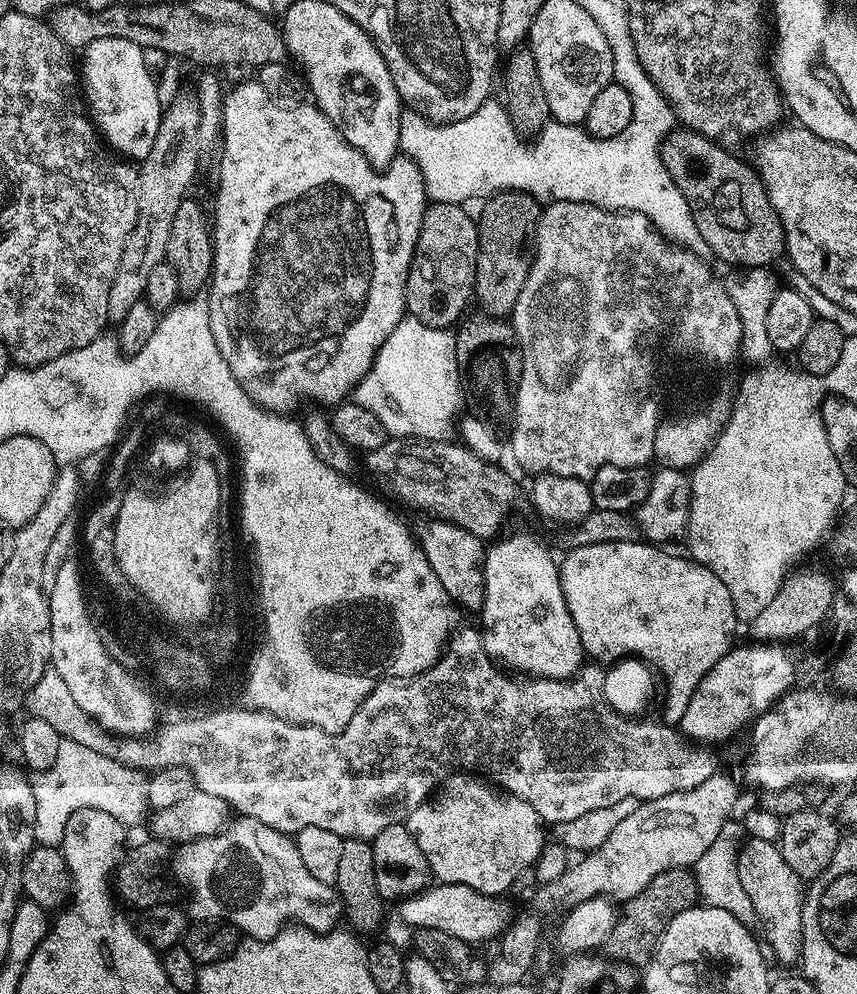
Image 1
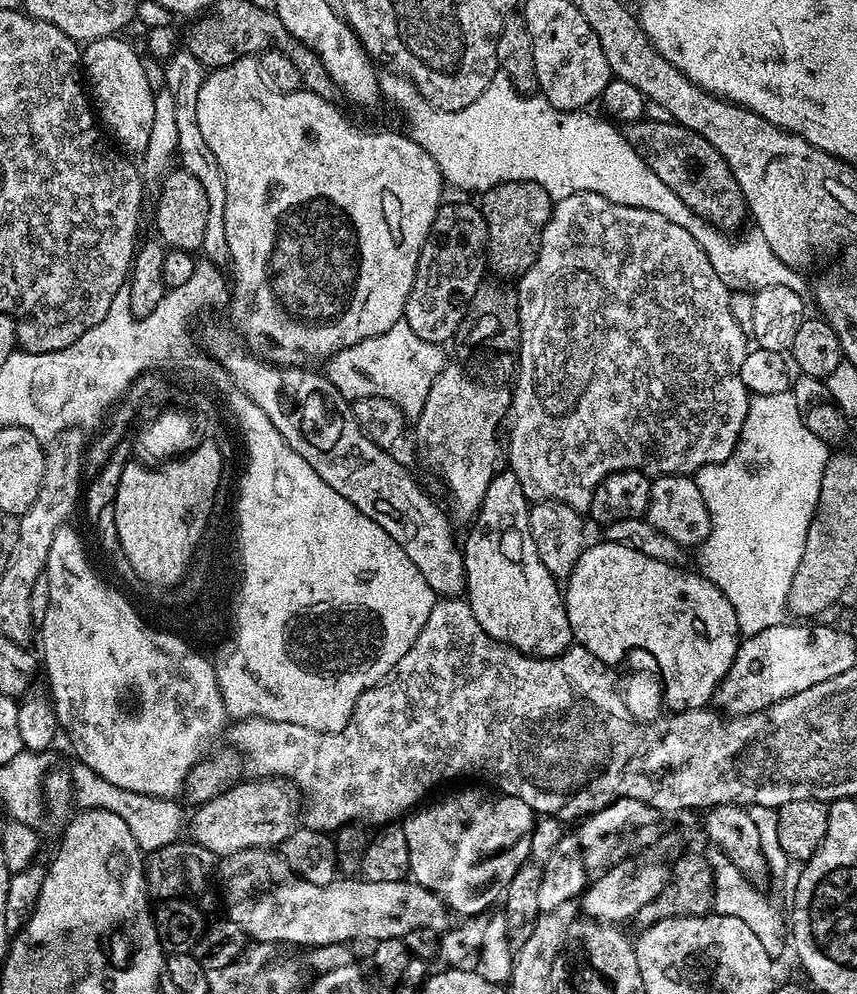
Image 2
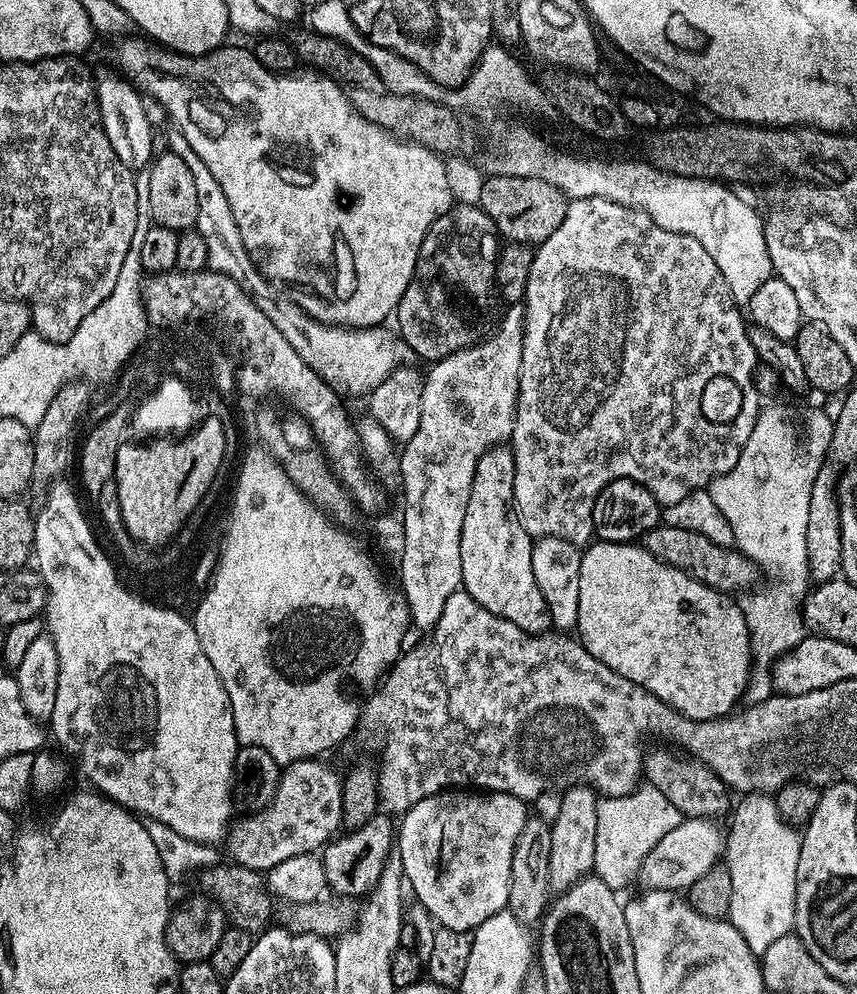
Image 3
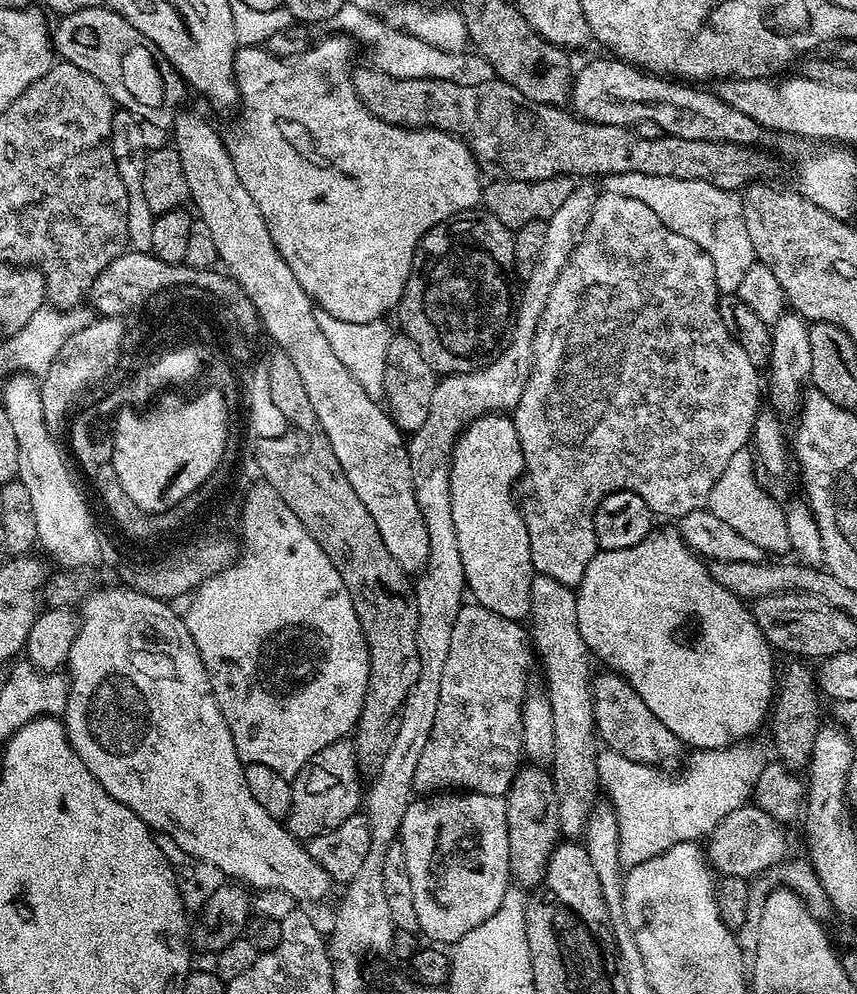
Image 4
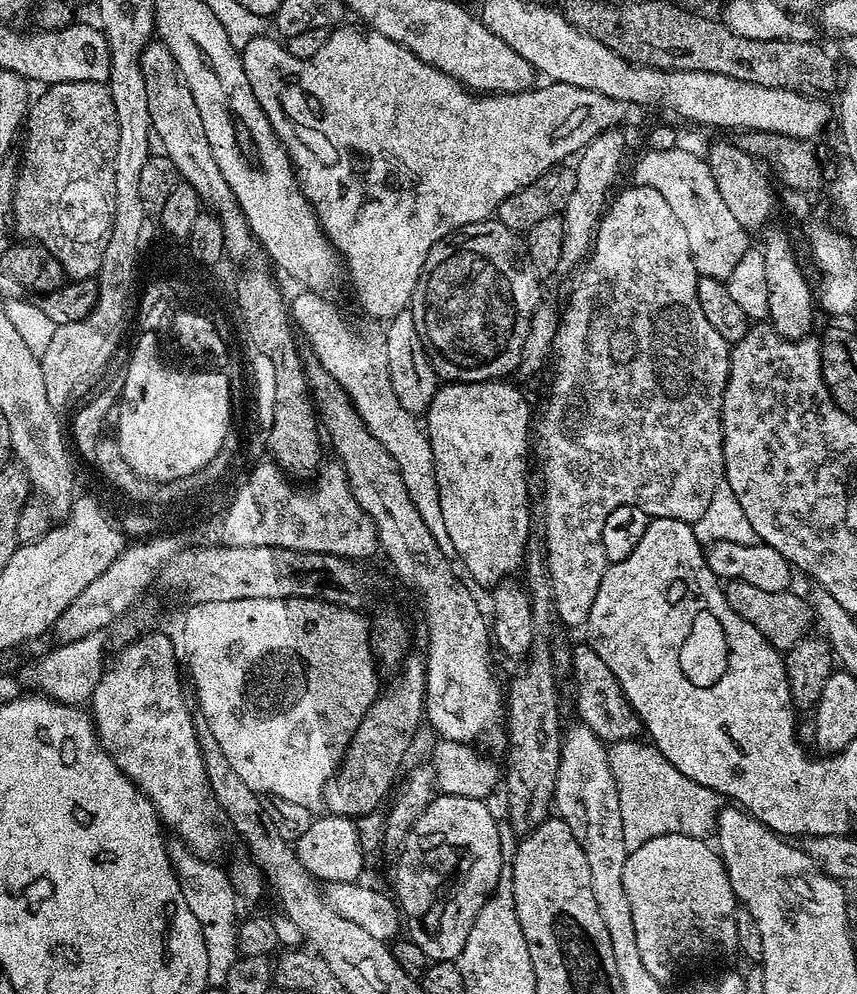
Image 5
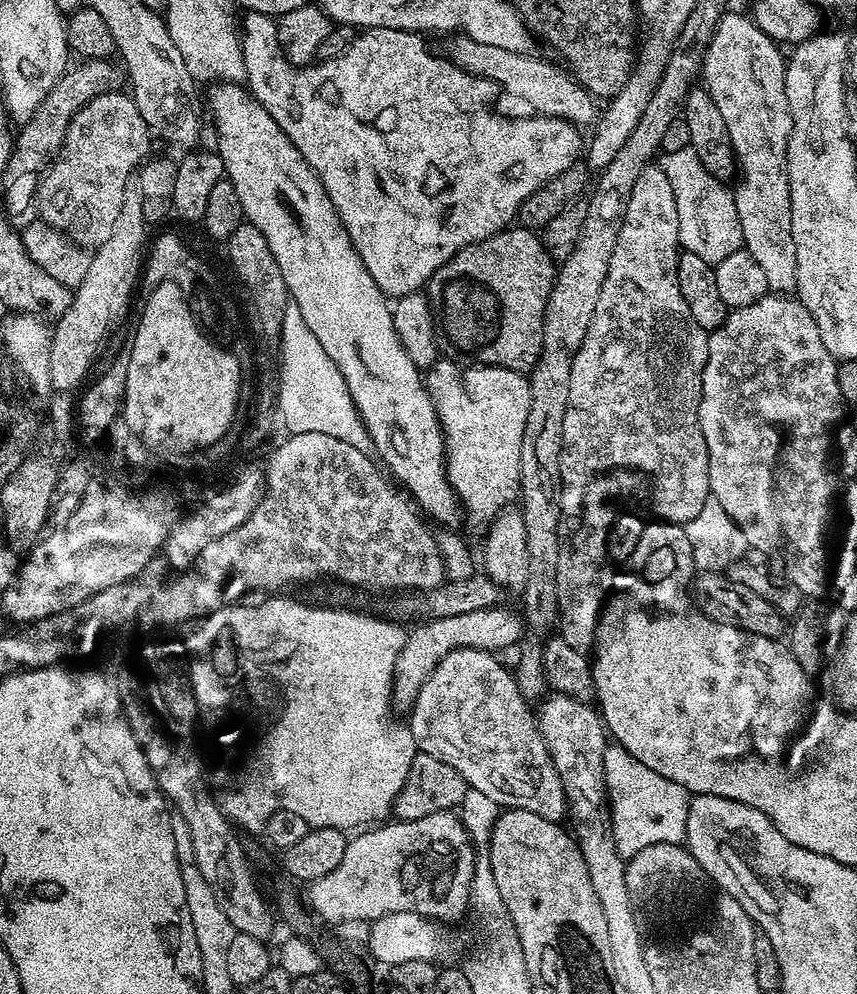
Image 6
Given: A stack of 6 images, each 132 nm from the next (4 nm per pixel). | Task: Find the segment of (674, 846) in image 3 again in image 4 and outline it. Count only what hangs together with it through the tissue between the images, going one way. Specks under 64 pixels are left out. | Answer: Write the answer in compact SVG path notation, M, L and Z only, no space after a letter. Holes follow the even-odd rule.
M749 802L743 808L726 814L726 818L718 822L706 840L706 859L721 877L737 876L743 880L753 878L759 872L774 867L787 854L788 840L780 828L783 828L781 821Z

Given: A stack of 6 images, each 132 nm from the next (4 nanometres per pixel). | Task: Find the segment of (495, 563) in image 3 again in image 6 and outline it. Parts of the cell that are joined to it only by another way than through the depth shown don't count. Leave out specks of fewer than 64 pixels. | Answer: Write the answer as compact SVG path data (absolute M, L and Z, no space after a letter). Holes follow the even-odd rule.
M440 358L426 372L426 387L430 398L434 402L434 410L438 414L440 429L444 435L444 465L450 486L456 492L460 500L463 519L468 520L472 528L487 529L492 523L493 518L503 509L509 507L517 499L520 490L520 467L522 466L522 434L526 430L526 414L530 414L530 386L528 385L528 376L523 372L515 372L509 368L495 368L489 364L472 364L465 366L452 358Z

